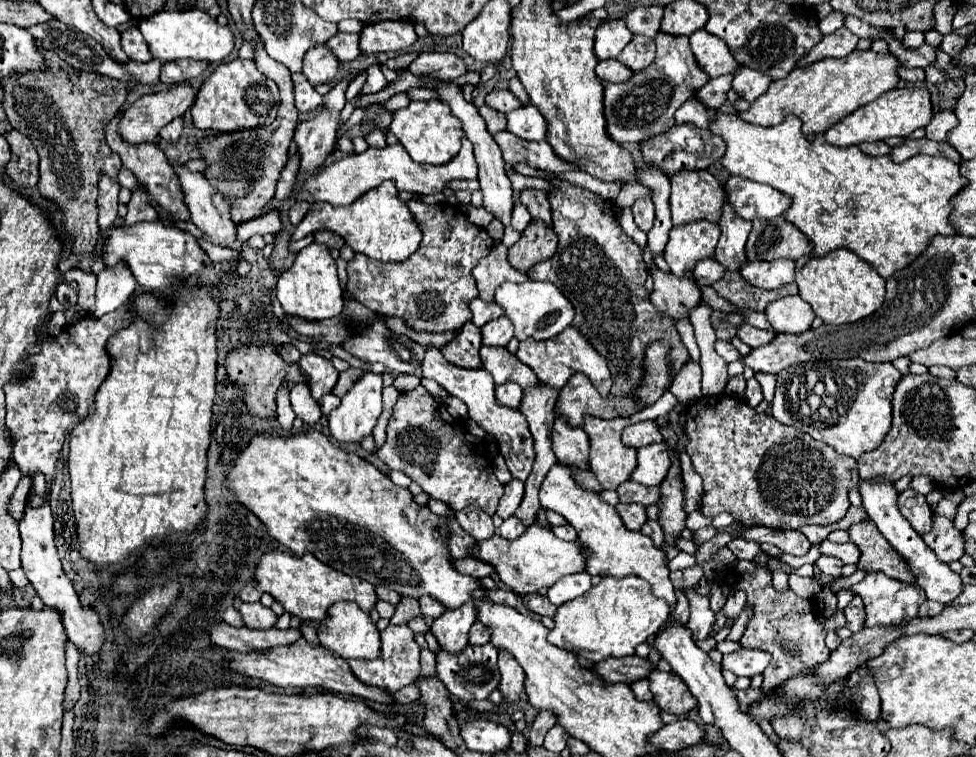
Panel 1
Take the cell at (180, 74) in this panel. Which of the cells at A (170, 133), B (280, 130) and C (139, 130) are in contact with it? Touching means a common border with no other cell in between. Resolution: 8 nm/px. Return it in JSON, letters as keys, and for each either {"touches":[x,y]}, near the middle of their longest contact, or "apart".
{"A":"apart","B":"apart","C":{"touches":[178,83]}}

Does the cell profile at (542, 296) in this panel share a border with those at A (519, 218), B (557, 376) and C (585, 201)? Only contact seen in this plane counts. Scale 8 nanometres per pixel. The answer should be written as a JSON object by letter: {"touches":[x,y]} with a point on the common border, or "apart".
{"A":"apart","B":{"touches":[546,338]},"C":{"touches":[559,290]}}

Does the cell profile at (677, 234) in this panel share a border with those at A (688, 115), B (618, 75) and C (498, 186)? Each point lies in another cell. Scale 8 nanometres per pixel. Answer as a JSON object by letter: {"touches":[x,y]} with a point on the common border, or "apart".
{"A":"apart","B":"apart","C":"apart"}

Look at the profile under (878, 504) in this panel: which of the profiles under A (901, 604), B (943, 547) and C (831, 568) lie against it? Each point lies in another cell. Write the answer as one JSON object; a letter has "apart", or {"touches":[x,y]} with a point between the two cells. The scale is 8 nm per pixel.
{"A":{"touches":[922,589]},"B":{"touches":[932,550]},"C":"apart"}

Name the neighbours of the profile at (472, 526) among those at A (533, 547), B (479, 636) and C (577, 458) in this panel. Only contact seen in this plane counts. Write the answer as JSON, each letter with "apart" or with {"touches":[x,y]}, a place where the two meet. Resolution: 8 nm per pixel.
{"A":{"touches":[487,538]},"B":"apart","C":"apart"}

